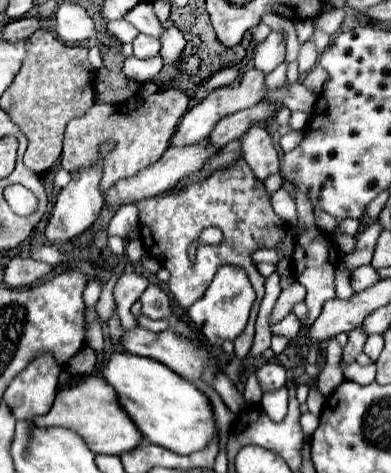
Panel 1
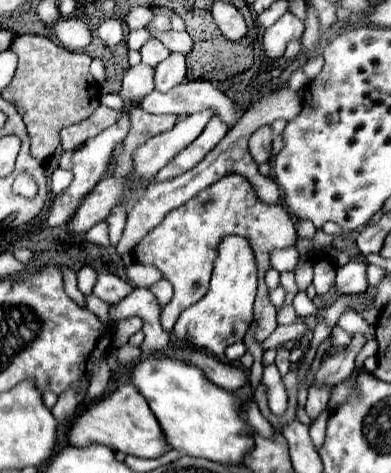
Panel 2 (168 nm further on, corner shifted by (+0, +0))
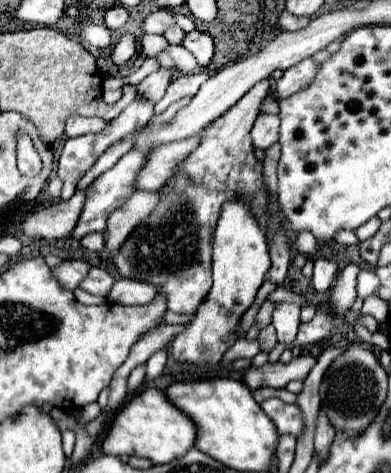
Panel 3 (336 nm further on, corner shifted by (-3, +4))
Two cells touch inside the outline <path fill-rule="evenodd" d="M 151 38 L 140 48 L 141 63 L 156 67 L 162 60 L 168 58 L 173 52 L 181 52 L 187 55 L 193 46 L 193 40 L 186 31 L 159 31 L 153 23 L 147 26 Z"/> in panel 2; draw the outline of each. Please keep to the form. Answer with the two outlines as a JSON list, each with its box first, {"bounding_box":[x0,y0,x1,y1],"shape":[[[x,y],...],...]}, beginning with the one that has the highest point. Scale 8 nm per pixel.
[{"bounding_box":[147,23,193,55],"shape":[[[153,23],[147,26],[148,33],[151,37],[157,38],[159,42],[162,42],[166,48],[169,48],[173,52],[181,52],[181,54],[187,55],[193,46],[193,40],[186,31],[159,31],[154,27]]]},{"bounding_box":[140,38,171,67],"shape":[[[149,38],[148,41],[140,48],[141,63],[151,67],[156,67],[162,60],[168,58],[171,54],[169,48],[166,48],[157,38]]]}]

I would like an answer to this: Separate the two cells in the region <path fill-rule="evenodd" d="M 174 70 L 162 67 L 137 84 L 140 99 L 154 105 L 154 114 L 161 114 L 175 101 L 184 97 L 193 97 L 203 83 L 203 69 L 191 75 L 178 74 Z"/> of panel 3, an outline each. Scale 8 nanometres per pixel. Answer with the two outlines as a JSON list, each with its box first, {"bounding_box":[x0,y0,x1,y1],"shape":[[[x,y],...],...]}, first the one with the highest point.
[{"bounding_box":[137,67,174,104],"shape":[[[162,67],[158,72],[153,72],[145,77],[143,81],[137,84],[137,93],[140,99],[148,103],[157,104],[165,95],[172,79],[174,79],[174,70]]]},{"bounding_box":[154,69,204,114],"shape":[[[203,69],[191,75],[178,74],[177,77],[172,79],[163,98],[157,104],[154,104],[154,114],[165,112],[169,105],[181,98],[195,96],[202,84],[204,84]]]}]

